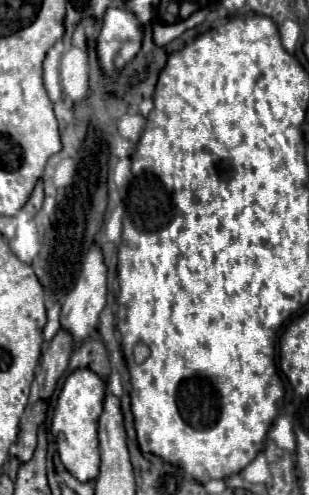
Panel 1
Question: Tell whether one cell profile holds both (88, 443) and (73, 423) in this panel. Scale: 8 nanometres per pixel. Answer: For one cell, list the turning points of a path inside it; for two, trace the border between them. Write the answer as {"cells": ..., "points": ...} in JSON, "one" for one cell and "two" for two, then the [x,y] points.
{"cells":"one","points":[[80,437]]}

